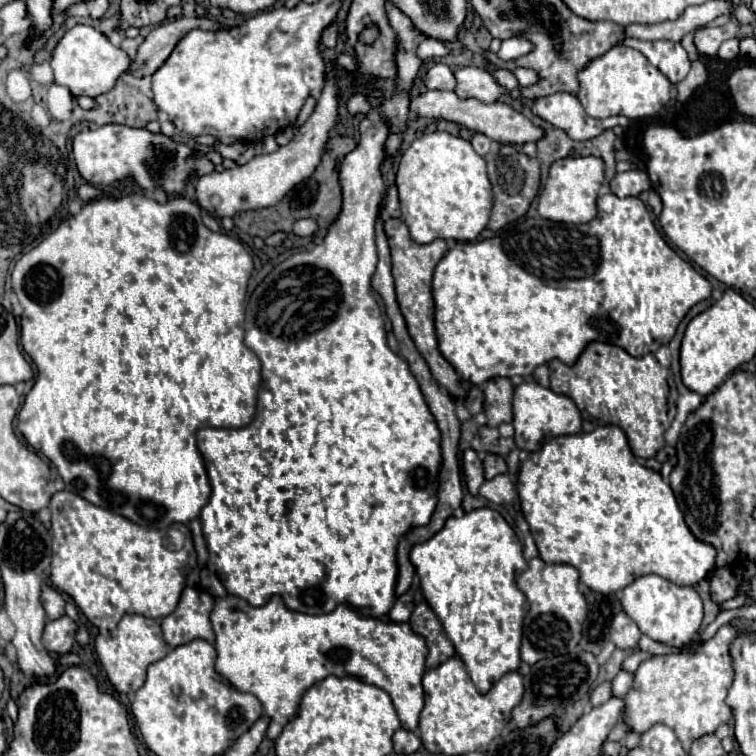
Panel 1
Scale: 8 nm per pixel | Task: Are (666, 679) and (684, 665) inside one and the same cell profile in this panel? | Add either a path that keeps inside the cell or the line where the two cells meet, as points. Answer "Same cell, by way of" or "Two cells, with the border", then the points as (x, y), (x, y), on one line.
Same cell, by way of (675, 671)

